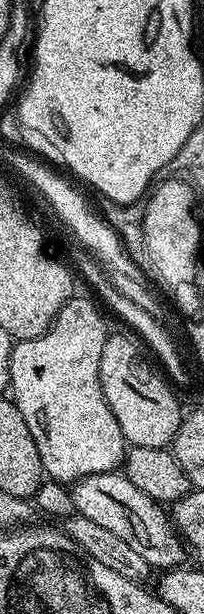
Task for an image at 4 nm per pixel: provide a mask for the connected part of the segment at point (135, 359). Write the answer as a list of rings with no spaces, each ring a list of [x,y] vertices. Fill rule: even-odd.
[[[111,332],[107,336],[104,355],[98,364],[104,399],[112,415],[116,415],[116,423],[130,445],[165,449],[173,442],[182,422],[184,409],[178,406],[165,379],[150,366],[151,358],[144,352],[143,346],[129,332],[121,332]]]

